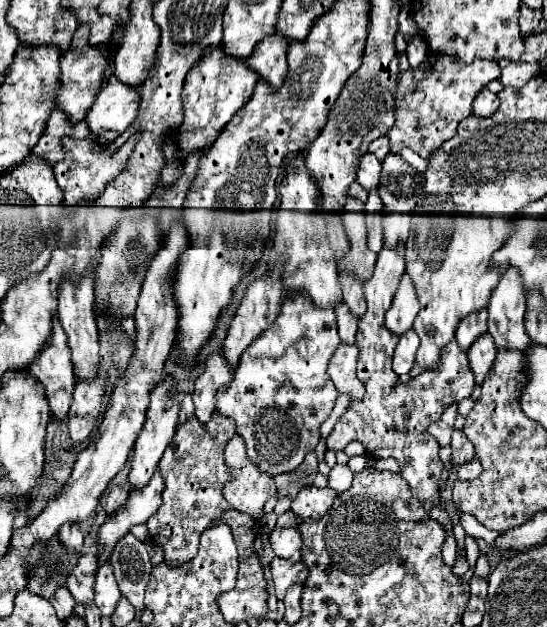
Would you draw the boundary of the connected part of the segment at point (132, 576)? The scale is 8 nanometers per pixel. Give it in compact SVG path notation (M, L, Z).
M126 534L116 542L114 552L110 556L110 564L114 566L114 574L120 586L120 592L134 604L136 610L144 608L144 588L150 578L152 562L150 554L136 536Z

